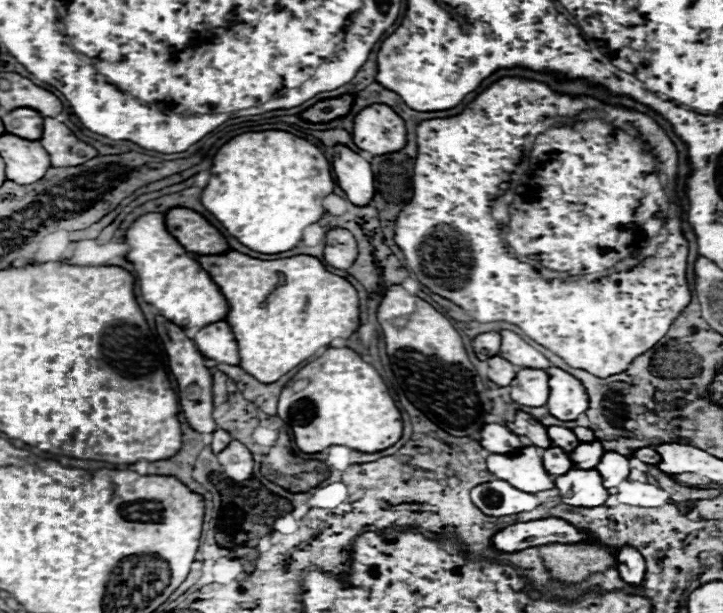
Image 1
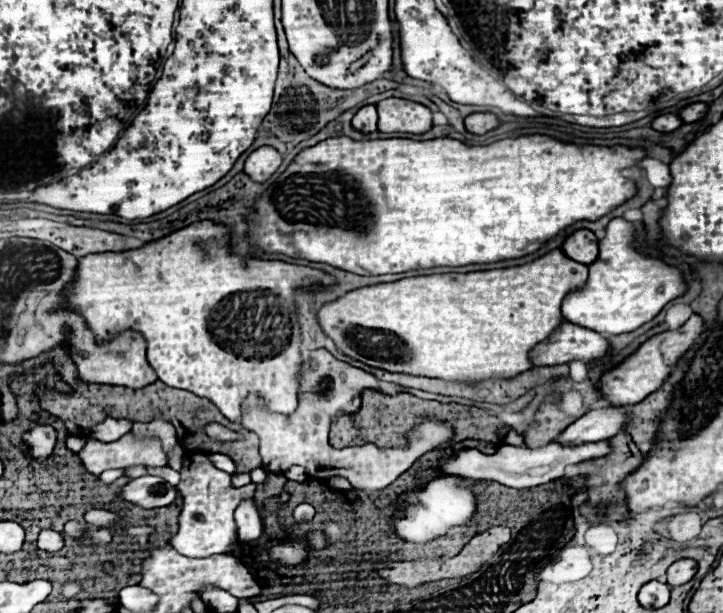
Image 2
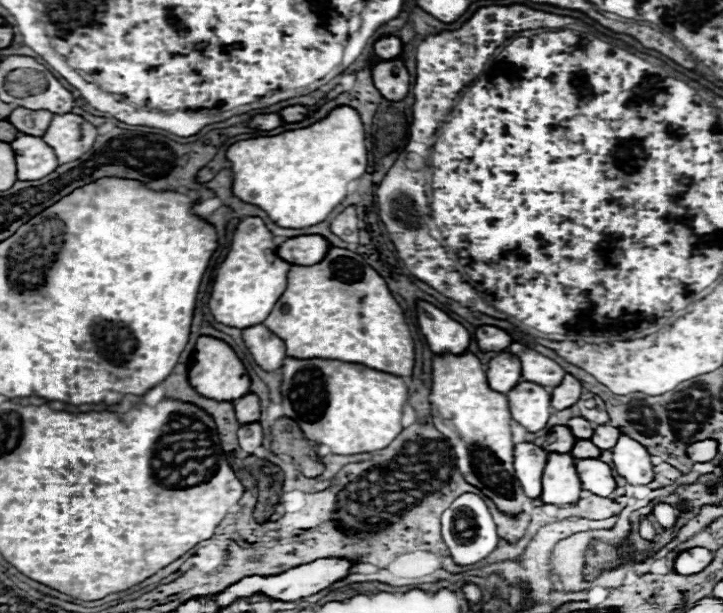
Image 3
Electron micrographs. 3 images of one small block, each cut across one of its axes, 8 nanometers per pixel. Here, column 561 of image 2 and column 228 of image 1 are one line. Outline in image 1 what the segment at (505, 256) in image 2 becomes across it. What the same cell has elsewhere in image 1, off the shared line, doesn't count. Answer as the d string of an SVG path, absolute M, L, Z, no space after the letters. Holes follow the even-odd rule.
M282 130L234 136L216 152L210 174L202 192L204 208L230 236L260 254L292 250L302 240L304 228L322 218L322 200L334 188L330 162L322 150Z

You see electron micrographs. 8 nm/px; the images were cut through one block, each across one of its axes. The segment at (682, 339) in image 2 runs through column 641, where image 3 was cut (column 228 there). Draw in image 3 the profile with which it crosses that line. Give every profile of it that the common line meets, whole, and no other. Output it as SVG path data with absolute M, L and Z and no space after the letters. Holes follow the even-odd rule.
M200 336L196 340L192 358L190 358L190 384L194 384L196 392L202 392L202 396L210 396L212 400L236 400L248 394L250 388L250 378L246 368L242 366L240 358L234 354L234 350L216 338L210 336Z

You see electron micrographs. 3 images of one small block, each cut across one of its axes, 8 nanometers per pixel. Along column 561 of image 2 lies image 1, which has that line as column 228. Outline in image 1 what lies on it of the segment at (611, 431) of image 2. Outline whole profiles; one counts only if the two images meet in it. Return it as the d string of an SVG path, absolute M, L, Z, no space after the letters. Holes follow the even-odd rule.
M214 430L210 448L212 448L214 454L218 454L218 452L222 452L222 448L226 448L226 444L230 444L230 442L232 442L232 438L230 438L230 434L228 434L226 430Z

